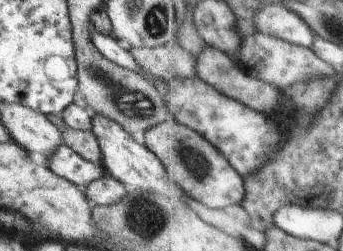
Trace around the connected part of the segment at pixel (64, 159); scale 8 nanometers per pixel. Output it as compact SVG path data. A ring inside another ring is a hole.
M62 141L60 145L56 145L53 155L50 155L47 161L48 169L54 175L69 181L81 190L84 190L90 181L96 181L103 174L107 174L102 166L84 161L72 149L68 149Z

